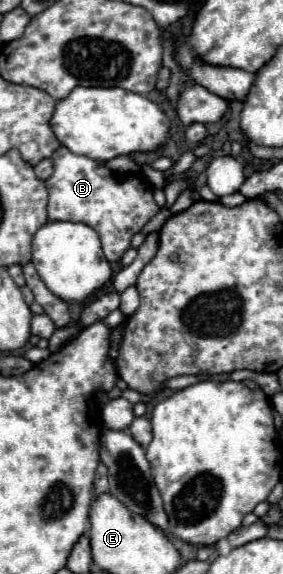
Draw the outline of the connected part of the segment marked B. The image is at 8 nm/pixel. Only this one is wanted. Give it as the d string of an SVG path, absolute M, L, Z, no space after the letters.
M59 146L51 154L51 162L55 170L45 182L49 192L49 220L69 220L91 226L101 238L105 258L109 262L119 262L125 250L131 246L131 238L141 232L141 228L159 212L159 206L153 200L151 186L145 182L145 178L137 174L117 178L115 172L105 166L105 162L91 160L87 156L77 156L65 146Z

